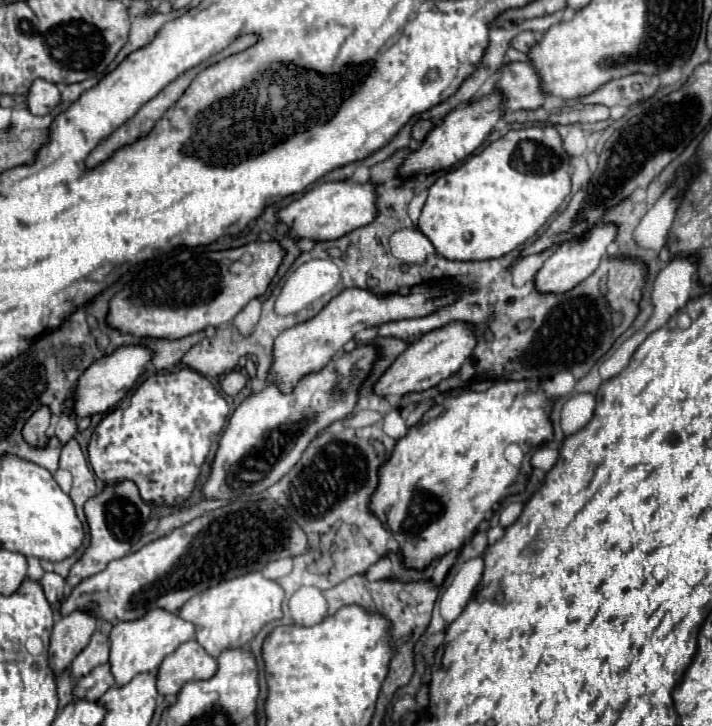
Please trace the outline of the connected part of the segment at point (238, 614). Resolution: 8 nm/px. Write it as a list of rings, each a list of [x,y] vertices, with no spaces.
[[[249,572],[247,576],[223,580],[223,584],[199,592],[199,596],[193,596],[183,608],[179,608],[179,616],[195,624],[195,640],[209,656],[217,658],[227,648],[247,646],[267,622],[279,620],[283,616],[283,596],[283,588],[275,580],[263,578],[261,572]]]

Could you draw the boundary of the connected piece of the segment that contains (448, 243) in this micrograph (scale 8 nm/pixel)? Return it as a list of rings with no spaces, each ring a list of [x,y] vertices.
[[[555,126],[509,130],[499,140],[473,154],[459,168],[443,174],[429,188],[417,228],[435,244],[435,252],[447,260],[471,262],[499,258],[529,240],[571,192],[571,156],[565,156],[563,140]]]

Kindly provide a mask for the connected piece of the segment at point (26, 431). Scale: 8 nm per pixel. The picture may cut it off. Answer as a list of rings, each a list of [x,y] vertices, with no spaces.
[[[39,408],[39,412],[35,412],[35,416],[31,416],[31,420],[27,420],[27,424],[23,426],[23,438],[33,446],[43,446],[47,442],[45,430],[49,426],[49,418],[51,410]]]

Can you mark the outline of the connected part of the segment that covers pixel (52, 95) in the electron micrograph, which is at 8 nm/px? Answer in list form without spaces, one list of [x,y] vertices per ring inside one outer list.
[[[35,80],[29,90],[27,106],[33,114],[49,114],[61,102],[61,90],[45,80]]]

